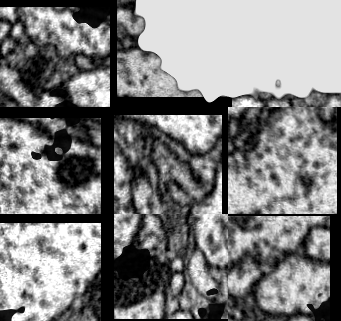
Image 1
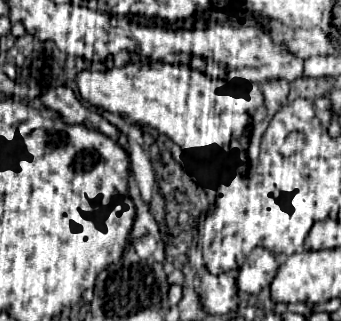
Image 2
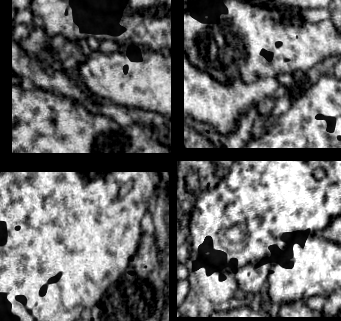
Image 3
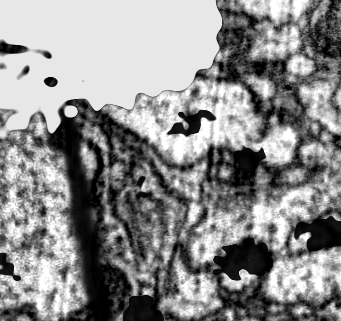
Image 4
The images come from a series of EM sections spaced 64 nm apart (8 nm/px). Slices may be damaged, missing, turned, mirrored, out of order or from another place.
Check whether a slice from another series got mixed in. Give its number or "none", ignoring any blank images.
none

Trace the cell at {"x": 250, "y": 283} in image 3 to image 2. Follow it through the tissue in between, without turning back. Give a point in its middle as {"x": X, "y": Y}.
{"x": 261, "y": 266}

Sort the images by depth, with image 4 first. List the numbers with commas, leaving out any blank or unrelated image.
4, 2, 1, 3

